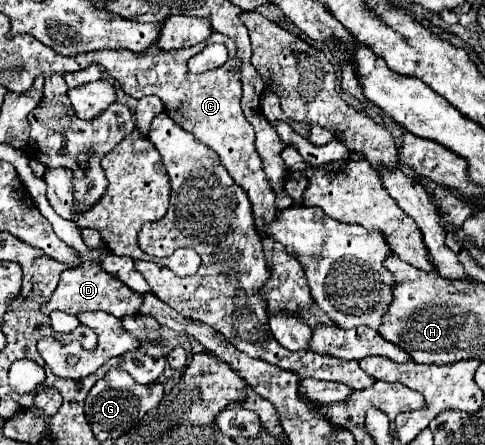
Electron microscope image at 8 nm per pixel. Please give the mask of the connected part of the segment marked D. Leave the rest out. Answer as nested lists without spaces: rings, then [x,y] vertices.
[[[84,261],[80,267],[68,269],[68,271],[62,273],[60,285],[52,293],[50,301],[42,305],[42,311],[46,315],[50,315],[56,309],[60,309],[64,313],[72,313],[72,315],[78,315],[82,311],[106,311],[106,313],[122,319],[126,315],[138,313],[142,301],[144,301],[142,295],[130,291],[124,283],[120,283],[118,279],[114,279],[112,275],[108,275],[102,269],[102,263],[100,261]]]

